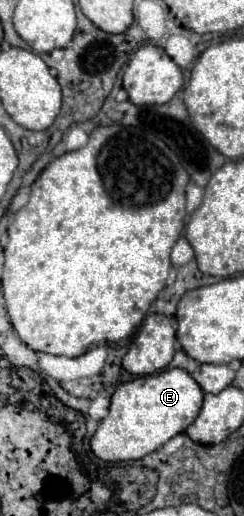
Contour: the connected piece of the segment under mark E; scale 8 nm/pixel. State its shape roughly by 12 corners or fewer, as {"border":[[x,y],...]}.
{"border":[[180,368],[124,382],[90,440],[140,460],[196,420],[202,388]]}

